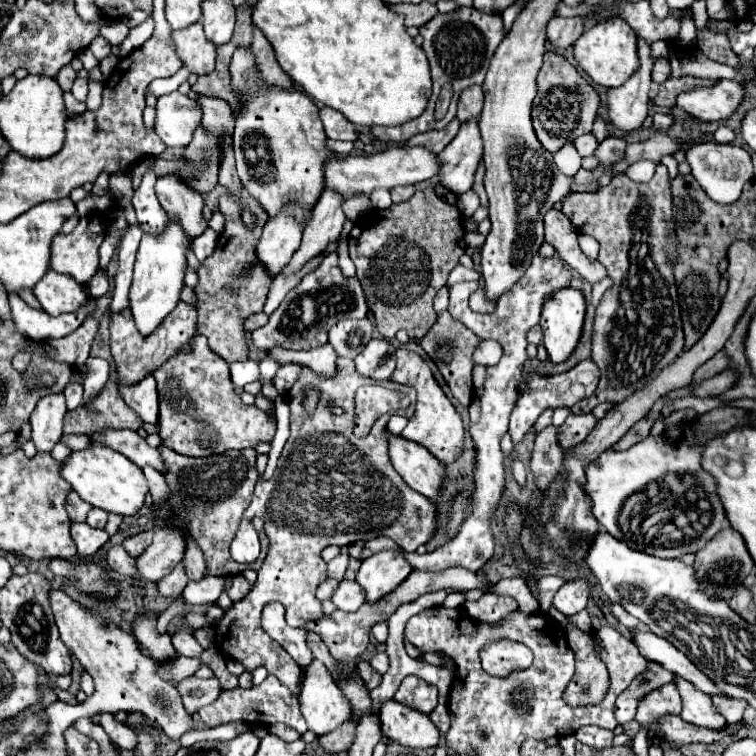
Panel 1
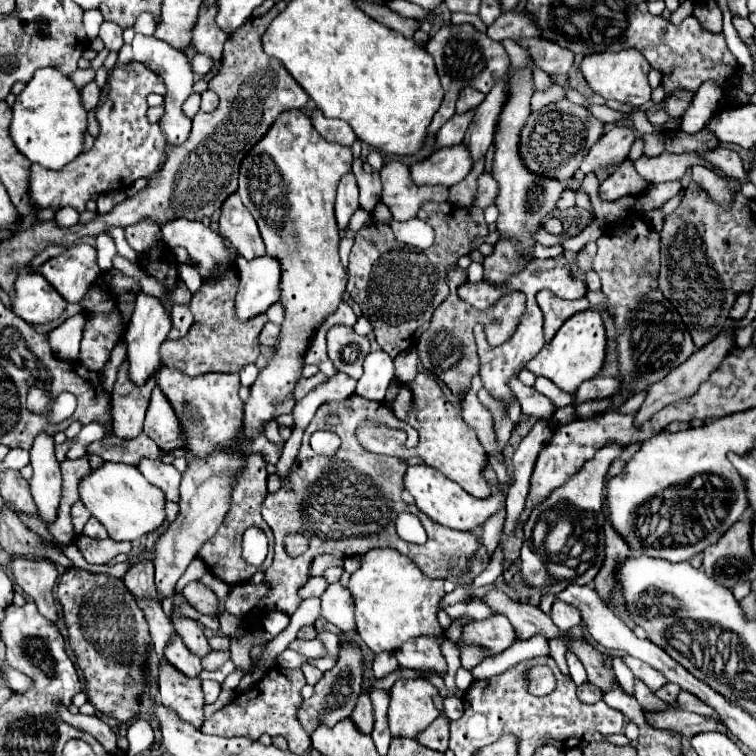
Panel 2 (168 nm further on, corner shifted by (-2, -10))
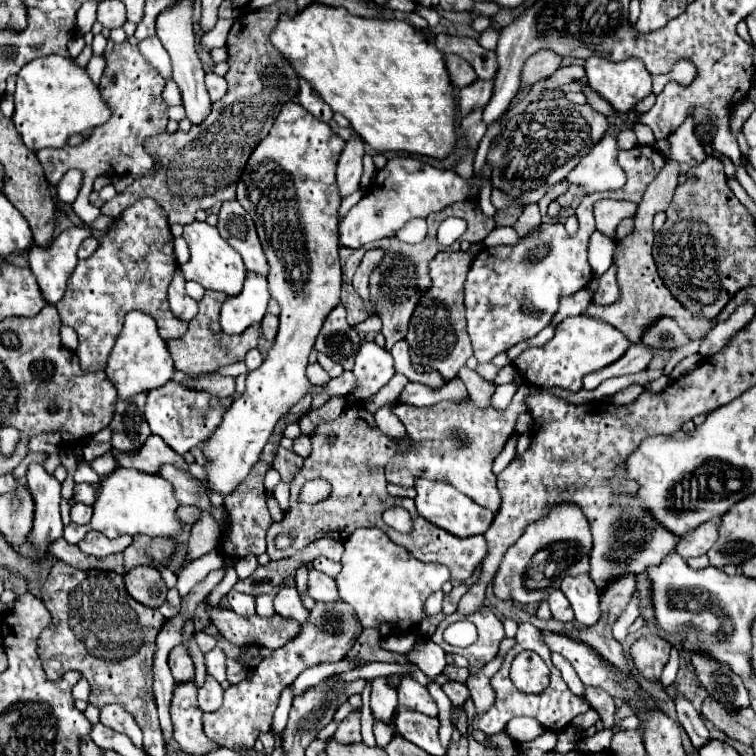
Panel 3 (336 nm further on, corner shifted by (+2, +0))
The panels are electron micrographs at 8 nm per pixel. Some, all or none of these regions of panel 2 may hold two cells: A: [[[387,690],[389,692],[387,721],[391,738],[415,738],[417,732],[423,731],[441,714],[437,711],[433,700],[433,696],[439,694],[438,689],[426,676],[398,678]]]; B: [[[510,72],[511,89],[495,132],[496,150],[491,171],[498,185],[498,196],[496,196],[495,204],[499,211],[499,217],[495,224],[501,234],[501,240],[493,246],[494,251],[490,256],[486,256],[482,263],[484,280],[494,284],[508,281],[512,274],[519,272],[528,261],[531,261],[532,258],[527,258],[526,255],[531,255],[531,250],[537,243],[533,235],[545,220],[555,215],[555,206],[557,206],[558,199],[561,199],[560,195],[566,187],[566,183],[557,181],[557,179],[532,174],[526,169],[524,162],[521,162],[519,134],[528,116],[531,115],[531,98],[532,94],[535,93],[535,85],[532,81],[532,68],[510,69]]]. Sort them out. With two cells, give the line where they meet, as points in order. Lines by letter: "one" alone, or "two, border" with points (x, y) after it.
A: one
B: one

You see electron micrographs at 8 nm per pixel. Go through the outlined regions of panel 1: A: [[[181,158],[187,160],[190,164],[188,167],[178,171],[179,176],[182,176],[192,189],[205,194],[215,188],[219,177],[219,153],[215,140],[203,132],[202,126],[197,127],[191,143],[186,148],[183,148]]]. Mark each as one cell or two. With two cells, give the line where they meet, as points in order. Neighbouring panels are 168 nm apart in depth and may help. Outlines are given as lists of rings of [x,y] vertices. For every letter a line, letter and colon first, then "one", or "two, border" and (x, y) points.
A: one

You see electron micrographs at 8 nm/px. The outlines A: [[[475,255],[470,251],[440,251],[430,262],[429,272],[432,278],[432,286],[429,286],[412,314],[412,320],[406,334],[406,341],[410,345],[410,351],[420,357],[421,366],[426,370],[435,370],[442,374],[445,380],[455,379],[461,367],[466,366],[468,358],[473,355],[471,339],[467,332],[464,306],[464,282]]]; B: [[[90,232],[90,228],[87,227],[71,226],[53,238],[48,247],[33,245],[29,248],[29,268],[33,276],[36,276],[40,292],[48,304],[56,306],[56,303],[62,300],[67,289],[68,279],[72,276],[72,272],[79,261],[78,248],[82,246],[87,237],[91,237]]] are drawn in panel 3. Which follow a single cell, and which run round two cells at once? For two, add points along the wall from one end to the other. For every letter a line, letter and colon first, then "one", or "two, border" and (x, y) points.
A: one
B: one

